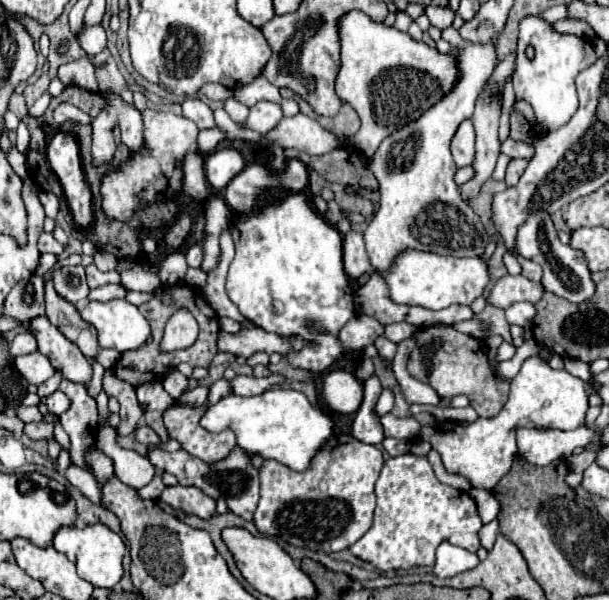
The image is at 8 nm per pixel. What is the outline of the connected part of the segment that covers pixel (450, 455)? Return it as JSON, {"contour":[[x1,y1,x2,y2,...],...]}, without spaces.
{"contour":[[531,356,523,362,519,374,510,381,509,400,493,418,477,418,473,424,437,422,423,426,417,438,429,440,441,454,449,474,461,474,475,488,491,490,509,470,515,458,515,432,523,426,573,430,585,424,587,392,585,382,567,370,553,370,541,356]]}

